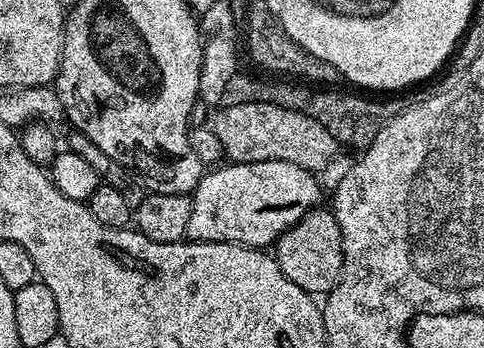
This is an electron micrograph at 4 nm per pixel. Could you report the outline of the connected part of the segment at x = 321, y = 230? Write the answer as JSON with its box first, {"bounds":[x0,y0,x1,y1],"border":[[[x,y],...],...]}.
{"bounds":[276,209,342,296],"border":[[[333,209],[313,210],[301,218],[291,230],[285,230],[278,237],[276,257],[280,272],[284,272],[284,276],[292,280],[292,284],[296,284],[304,293],[311,296],[325,296],[333,290],[342,275],[342,233]]]}

